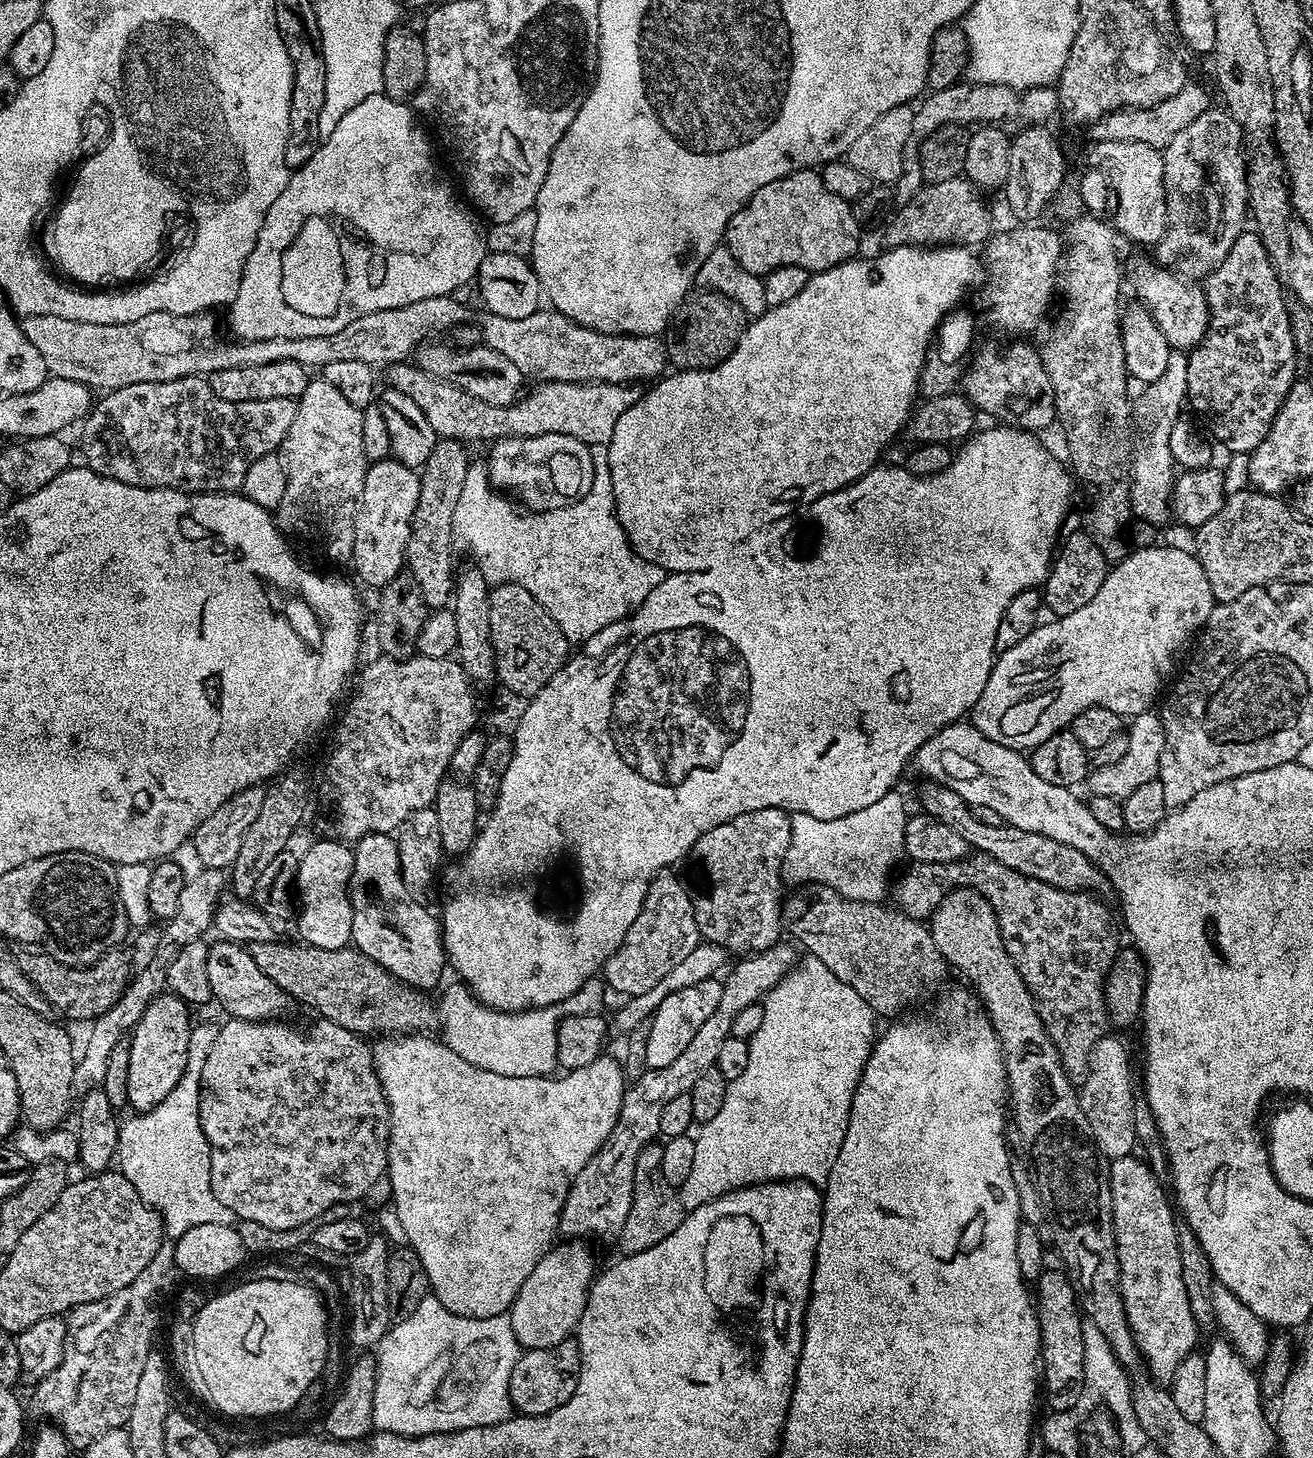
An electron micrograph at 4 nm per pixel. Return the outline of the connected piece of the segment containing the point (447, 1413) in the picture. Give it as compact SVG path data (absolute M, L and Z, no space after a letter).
M428 1294L424 1300L419 1302L417 1310L406 1322L398 1322L389 1327L388 1333L381 1338L380 1343L374 1349L374 1363L376 1365L376 1381L374 1382L374 1414L372 1415L372 1426L377 1432L389 1432L390 1434L398 1434L399 1436L429 1436L431 1432L461 1432L467 1428L472 1428L472 1416L502 1416L504 1419L509 1419L510 1416L510 1401L508 1399L508 1387L510 1386L510 1374L514 1370L514 1366L518 1362L521 1354L520 1344L514 1338L514 1330L510 1326L507 1315L491 1316L490 1318L470 1318L469 1316L459 1316L450 1310L446 1310L446 1306L442 1306L442 1302L437 1300L435 1296Z

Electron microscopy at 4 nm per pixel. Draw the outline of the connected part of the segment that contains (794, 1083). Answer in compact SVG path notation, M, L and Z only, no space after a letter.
M809 954L805 955L791 972L787 973L775 987L771 988L762 1001L762 1007L764 1010L762 1026L758 1026L758 1030L752 1035L752 1039L747 1041L748 1061L745 1062L744 1069L736 1077L733 1075L729 1079L726 1099L722 1102L722 1110L718 1110L718 1114L714 1114L714 1118L710 1118L710 1122L699 1125L698 1131L700 1133L695 1133L694 1166L690 1169L690 1178L686 1178L686 1182L682 1182L678 1186L680 1200L684 1203L685 1209L697 1208L722 1194L731 1192L734 1188L746 1188L750 1184L797 1178L809 1182L827 1181L830 1170L834 1166L834 1158L838 1158L838 1150L842 1150L842 1138L846 1134L854 1090L858 1086L860 1075L864 1073L864 1067L872 1052L872 1046L878 1039L878 1027L876 1028L878 1017L870 1012L870 1008L864 1008L864 999L861 995L850 990L849 986L845 986L841 980L835 978L834 974L818 958Z

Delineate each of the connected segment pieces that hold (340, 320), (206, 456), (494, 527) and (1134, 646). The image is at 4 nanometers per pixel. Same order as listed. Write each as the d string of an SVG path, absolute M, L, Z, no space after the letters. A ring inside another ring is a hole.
M383 94L366 98L366 102L358 102L358 106L342 114L338 126L334 126L331 134L323 137L314 158L310 158L310 162L306 162L289 175L288 184L282 190L282 194L274 198L274 206L270 206L262 222L262 230L258 230L258 242L254 242L254 250L242 270L236 296L230 302L232 332L236 335L233 337L237 341L277 340L278 338L293 340L294 338L318 338L326 334L338 334L338 330L350 326L354 318L362 318L378 310L394 310L402 306L410 306L414 302L422 302L422 298L451 296L459 293L458 290L463 284L471 285L475 281L476 271L480 269L480 263L484 261L486 255L485 225L481 217L461 199L457 189L455 187L452 189L440 177L440 168L436 165L432 144L428 141L423 127L425 128L425 125L421 123L417 113L407 103L392 100Z
M203 375L183 376L177 380L167 380L166 382L138 382L130 386L113 388L105 391L104 396L95 401L94 407L89 411L83 421L84 429L80 432L80 448L84 451L83 463L99 476L109 476L118 482L126 482L130 486L139 488L169 488L179 492L235 492L239 493L244 486L246 470L258 458L266 454L276 452L280 443L286 438L286 430L294 423L296 417L296 400L290 398L266 398L262 402L226 402L226 398L218 398L214 390L210 390L207 379Z
M604 446L592 448L594 478L590 490L570 505L570 510L534 512L525 510L505 493L493 488L488 470L483 463L469 463L462 495L454 510L453 537L468 547L471 563L488 579L489 585L517 583L528 590L553 616L562 634L573 645L594 638L598 630L619 620L626 620L646 602L650 590L665 578L665 571L654 562L646 562L632 548L616 517L616 499L610 482L608 450Z
M1169 546L1157 547L1140 548L1137 552L1129 551L1126 557L1109 571L1108 576L1102 582L1102 587L1098 589L1098 594L1094 594L1094 598L1090 598L1090 602L1086 602L1086 606L1082 606L1082 610L1074 610L1074 614L1049 619L1049 624L1041 623L1030 634L1026 634L1026 638L1022 638L1022 642L1018 642L1018 646L1010 646L1010 650L999 653L990 670L990 678L986 678L986 687L982 690L978 702L972 707L970 723L982 734L986 734L986 738L990 738L990 742L998 742L1002 746L1017 750L1031 750L1042 742L1046 742L1046 738L1050 738L1055 732L1065 731L1071 725L1074 717L1082 714L1082 710L1090 710L1090 706L1106 706L1106 710L1114 710L1114 714L1118 714L1122 718L1135 718L1138 714L1149 711L1157 703L1158 697L1165 687L1164 679L1167 678L1168 671L1171 670L1172 663L1175 662L1176 655L1180 652L1180 647L1192 635L1193 639L1203 629L1206 618L1210 618L1210 610L1214 607L1210 582L1195 555Z

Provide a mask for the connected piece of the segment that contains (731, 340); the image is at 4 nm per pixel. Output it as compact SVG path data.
M709 288L693 290L680 303L666 329L668 359L676 370L714 368L736 348L740 336L750 323L750 317L726 294Z

